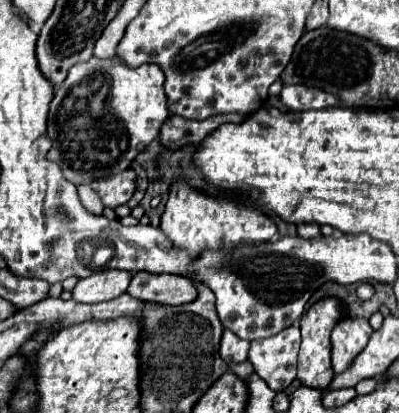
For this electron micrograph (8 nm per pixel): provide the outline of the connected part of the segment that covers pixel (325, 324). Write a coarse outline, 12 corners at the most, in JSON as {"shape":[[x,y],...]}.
{"shape":[[333,297],[301,317],[297,379],[325,391],[331,369],[331,335],[341,319]]}

